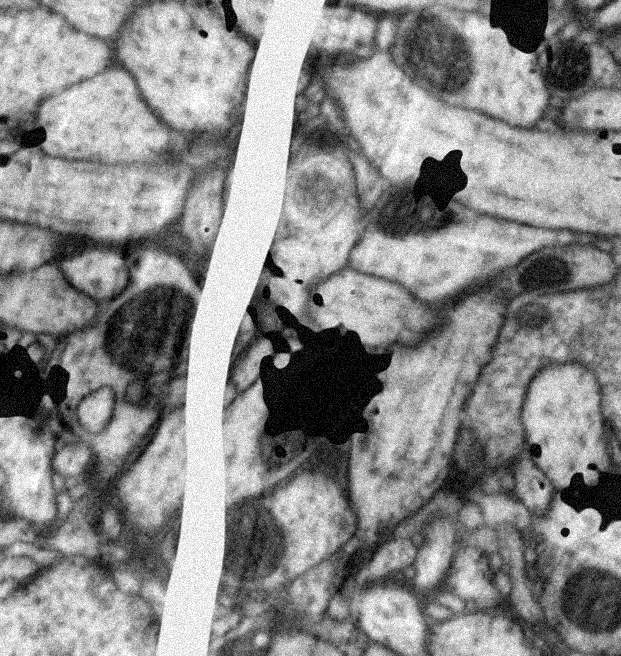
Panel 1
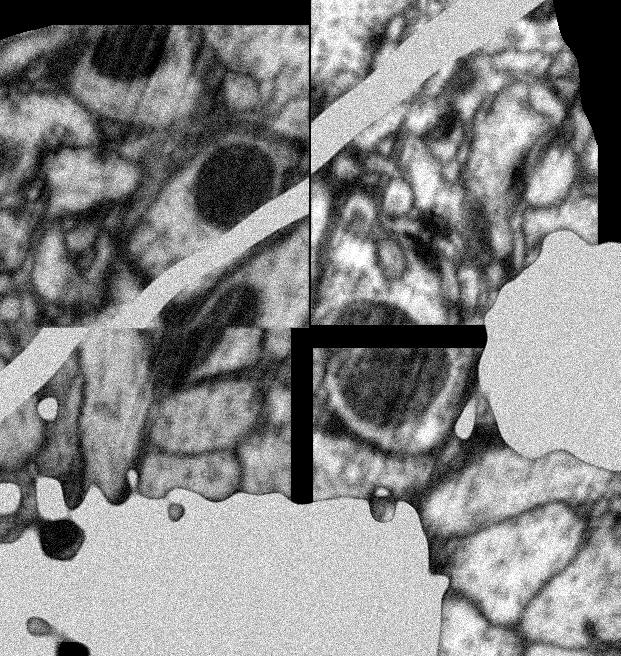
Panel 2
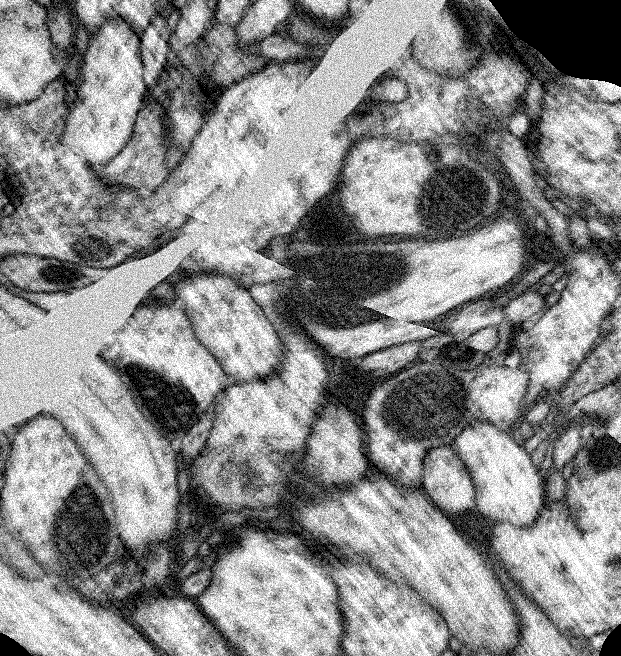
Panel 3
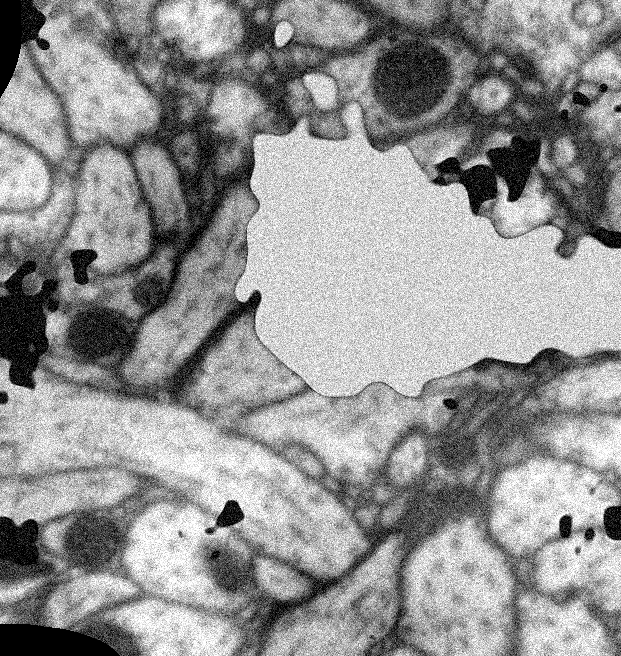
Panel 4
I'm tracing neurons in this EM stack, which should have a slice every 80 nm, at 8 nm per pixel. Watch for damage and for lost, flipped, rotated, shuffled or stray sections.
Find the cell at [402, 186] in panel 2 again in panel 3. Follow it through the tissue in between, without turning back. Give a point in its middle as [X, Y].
[524, 306]

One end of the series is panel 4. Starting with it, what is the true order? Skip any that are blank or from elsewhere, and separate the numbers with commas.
4, 2, 1, 3

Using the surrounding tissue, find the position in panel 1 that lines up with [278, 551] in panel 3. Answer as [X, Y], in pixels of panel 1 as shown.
[216, 128]

